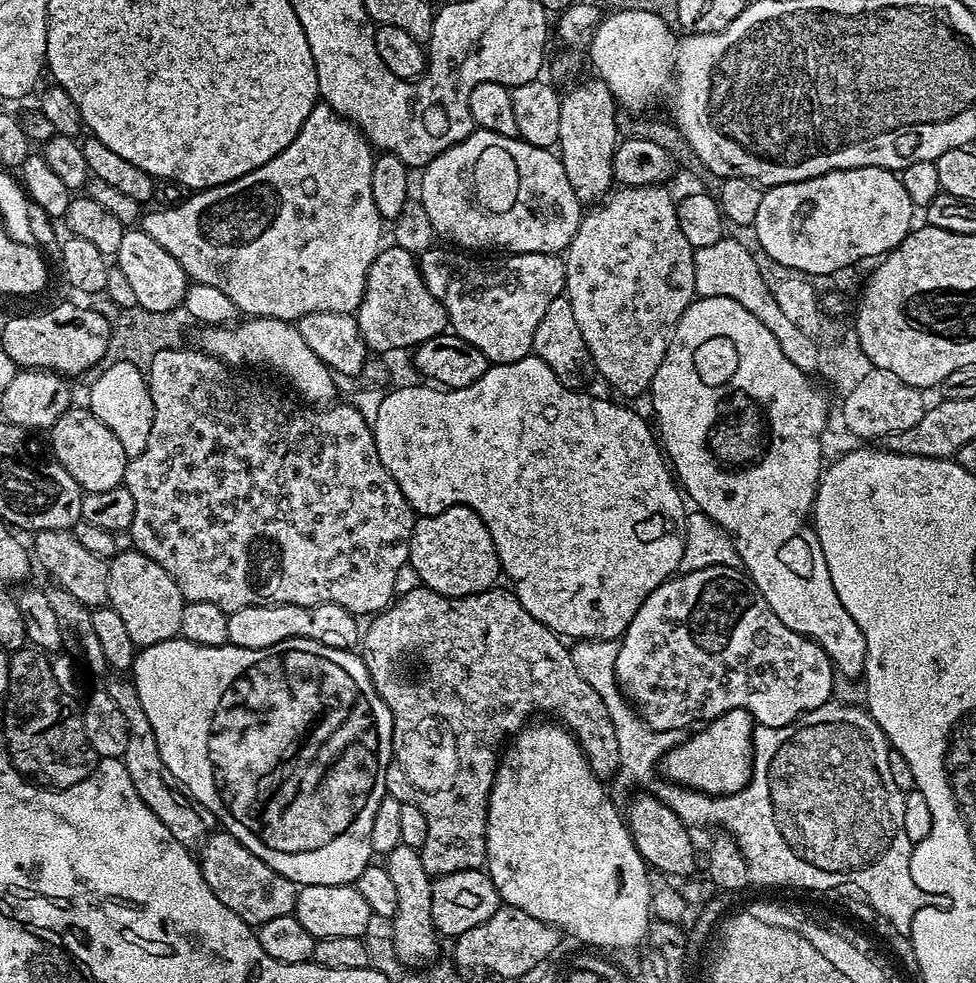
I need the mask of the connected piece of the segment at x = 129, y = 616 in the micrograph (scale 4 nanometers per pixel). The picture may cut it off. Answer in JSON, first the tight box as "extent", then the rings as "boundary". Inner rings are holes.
{"extent":[108,550,185,649],"boundary":[[[120,550],[108,560],[108,604],[122,618],[137,649],[177,639],[185,603],[182,590],[178,590],[178,582],[174,582],[158,562],[146,558],[146,554]]]}

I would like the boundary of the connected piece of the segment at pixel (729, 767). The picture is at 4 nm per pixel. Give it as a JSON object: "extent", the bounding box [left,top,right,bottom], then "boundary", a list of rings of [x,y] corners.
{"extent":[663,708,754,796],"boundary":[[[741,708],[722,714],[717,720],[707,721],[699,730],[693,731],[692,737],[681,739],[680,743],[663,755],[665,781],[672,781],[682,787],[704,792],[707,796],[735,796],[748,785],[752,779],[752,729],[754,721],[749,712]]]}

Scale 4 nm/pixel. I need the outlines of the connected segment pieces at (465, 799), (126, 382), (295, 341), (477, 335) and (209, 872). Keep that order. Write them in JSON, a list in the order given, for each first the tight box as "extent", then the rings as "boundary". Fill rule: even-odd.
[{"extent":[362,586,620,878],"boundary":[[[421,586],[403,593],[399,598],[393,599],[384,611],[375,613],[370,620],[372,625],[369,628],[367,625],[362,632],[364,665],[374,682],[376,692],[382,698],[382,702],[386,702],[392,715],[392,761],[386,770],[386,792],[387,795],[401,800],[403,804],[418,806],[418,810],[426,814],[426,842],[418,851],[422,858],[422,866],[426,866],[428,875],[433,878],[454,874],[458,870],[485,867],[488,858],[488,799],[496,782],[496,769],[502,755],[502,745],[509,738],[515,737],[516,733],[535,717],[532,715],[535,714],[536,708],[540,712],[549,712],[550,715],[557,716],[561,720],[557,721],[580,741],[580,749],[584,751],[584,757],[588,759],[588,764],[596,776],[612,778],[620,766],[618,739],[610,720],[610,712],[597,691],[582,678],[582,674],[578,674],[569,645],[542,622],[538,622],[538,618],[534,618],[534,614],[530,614],[530,610],[522,606],[515,592],[504,588],[488,588],[485,592],[469,596],[443,596]]]},{"extent":[86,361,154,458],"boundary":[[[119,361],[117,364],[109,364],[104,368],[105,372],[88,388],[88,401],[86,407],[89,412],[122,442],[122,450],[131,458],[142,454],[146,450],[146,442],[150,438],[150,426],[154,418],[154,406],[150,398],[148,381],[145,373],[130,362]]]},{"extent":[199,316,337,406],"boundary":[[[253,316],[251,318],[241,319],[239,322],[233,322],[227,326],[208,326],[203,329],[203,332],[204,337],[201,338],[199,347],[207,352],[209,356],[221,360],[223,364],[229,366],[249,364],[252,368],[269,368],[270,371],[277,372],[282,379],[288,380],[289,386],[293,388],[291,391],[301,401],[307,402],[312,406],[328,406],[337,399],[337,377],[331,368],[326,367],[320,361],[318,354],[314,354],[314,350],[310,350],[310,346],[306,346],[306,342],[302,339],[300,331],[296,329],[295,323],[286,320],[266,318],[265,316]]]},{"extent":[419,246,565,364],"boundary":[[[433,246],[419,253],[420,273],[430,294],[442,302],[451,331],[458,338],[470,342],[470,346],[478,346],[492,364],[518,362],[532,352],[534,330],[538,330],[538,322],[542,322],[550,302],[565,295],[564,256],[550,252],[500,254],[497,260],[479,260],[476,256],[479,255],[465,254],[448,246]]]},{"extent":[198,830,298,926],"boundary":[[[216,830],[211,836],[212,833],[199,845],[198,863],[202,878],[206,878],[206,886],[214,890],[222,906],[234,910],[242,922],[253,926],[270,922],[270,918],[295,913],[298,888],[290,878],[275,872],[271,864],[262,862],[262,858],[250,854],[250,850],[229,832]]]}]

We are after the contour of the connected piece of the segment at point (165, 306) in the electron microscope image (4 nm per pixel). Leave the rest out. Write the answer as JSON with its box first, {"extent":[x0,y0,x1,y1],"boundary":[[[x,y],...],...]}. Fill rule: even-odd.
{"extent":[114,227,190,312],"boundary":[[[129,227],[122,234],[122,242],[114,255],[114,264],[130,281],[137,308],[168,312],[183,305],[190,283],[187,274],[182,270],[182,266],[178,266],[178,261],[173,256],[166,254],[166,250],[162,250],[162,246],[158,246],[158,242],[154,242],[154,238],[150,238],[150,234],[146,234],[139,227]]]}

